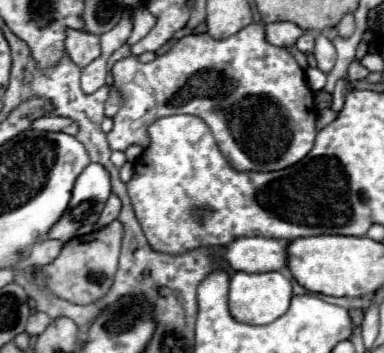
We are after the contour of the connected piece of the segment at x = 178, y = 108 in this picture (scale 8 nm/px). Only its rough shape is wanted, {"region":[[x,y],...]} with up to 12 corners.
{"region":[[251,22],[113,66],[111,150],[169,114],[211,126],[239,172],[313,148],[315,106],[289,48]]}

